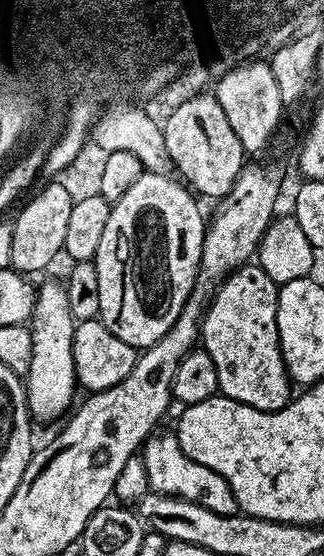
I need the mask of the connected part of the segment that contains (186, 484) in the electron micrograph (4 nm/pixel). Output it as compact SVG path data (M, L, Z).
M160 430L149 436L142 445L142 459L151 491L161 496L177 496L180 500L201 504L206 510L214 510L214 514L231 516L237 511L236 499L232 496L226 478L189 458L182 450L175 431Z

